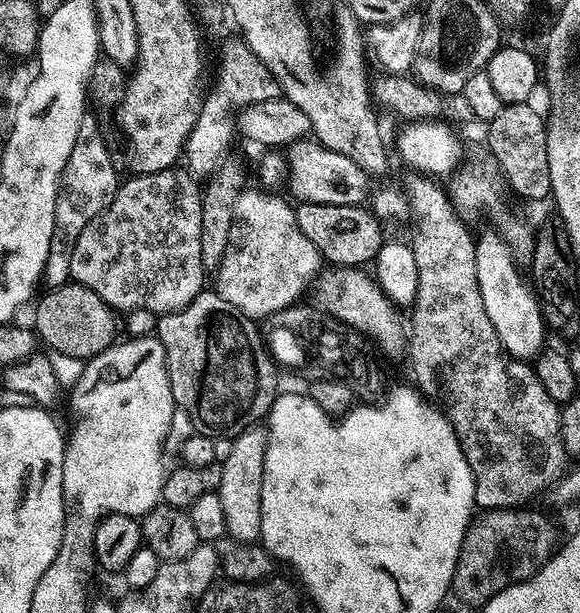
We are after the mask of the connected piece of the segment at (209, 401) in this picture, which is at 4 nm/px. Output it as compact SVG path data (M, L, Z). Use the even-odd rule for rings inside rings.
M204 288L196 296L196 298L187 306L179 311L174 311L172 314L164 314L158 319L159 331L157 337L159 343L165 350L165 360L167 361L167 375L169 376L169 384L171 385L171 395L175 401L176 407L183 410L191 421L191 429L197 434L206 434L212 440L218 438L227 438L226 440L234 439L236 434L243 430L248 430L249 427L262 423L272 413L271 405L275 402L275 393L279 390L279 378L275 375L277 371L277 363L271 357L268 347L265 345L264 335L259 335L259 330L252 319L246 318L240 310L235 310L233 304L229 304L229 300L225 300L214 289Z

